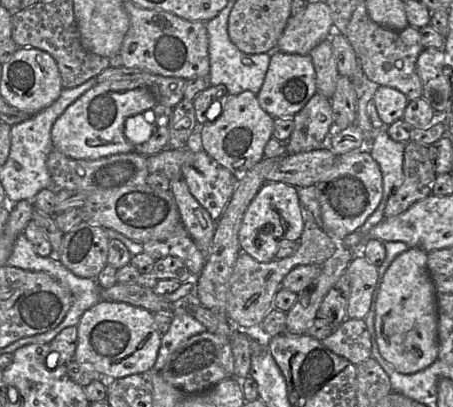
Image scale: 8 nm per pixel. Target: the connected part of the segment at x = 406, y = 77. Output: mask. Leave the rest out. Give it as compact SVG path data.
M368 19L364 41L358 40L355 54L368 80L379 86L395 88L411 101L422 96L422 83L416 71L416 62L423 49L419 29L409 25L395 31Z

